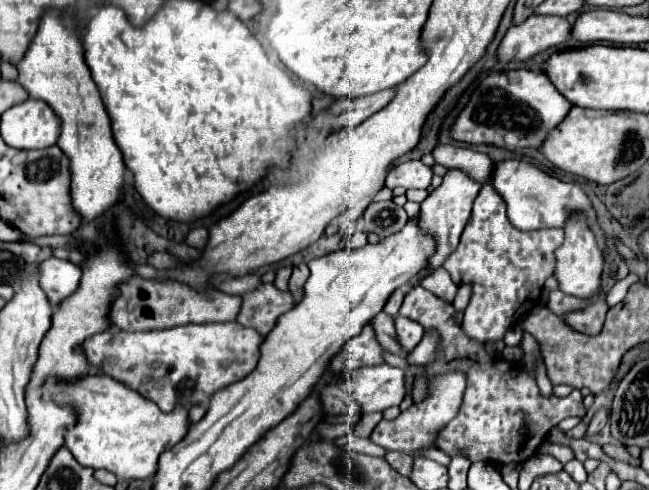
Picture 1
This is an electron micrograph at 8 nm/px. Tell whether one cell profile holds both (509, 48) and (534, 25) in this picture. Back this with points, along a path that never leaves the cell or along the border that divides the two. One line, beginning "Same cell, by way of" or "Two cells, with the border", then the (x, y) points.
Same cell, by way of (521, 37)

